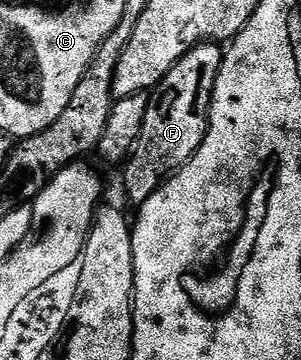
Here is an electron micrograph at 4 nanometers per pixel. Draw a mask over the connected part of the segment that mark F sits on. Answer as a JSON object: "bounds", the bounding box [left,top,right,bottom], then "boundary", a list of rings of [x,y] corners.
{"bounds":[124,43,223,207],"boundary":[[[202,43],[196,45],[187,55],[167,71],[167,75],[157,84],[157,88],[152,90],[147,107],[147,115],[143,119],[141,134],[137,140],[137,145],[129,154],[129,160],[124,162],[125,169],[125,193],[134,201],[134,206],[139,207],[163,182],[172,177],[177,170],[183,168],[188,161],[199,151],[203,139],[209,130],[209,108],[213,102],[213,92],[215,91],[215,79],[221,70],[221,59],[223,49],[217,43]]]}

